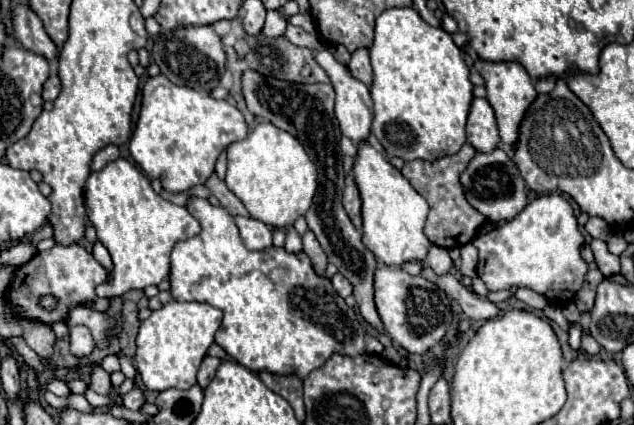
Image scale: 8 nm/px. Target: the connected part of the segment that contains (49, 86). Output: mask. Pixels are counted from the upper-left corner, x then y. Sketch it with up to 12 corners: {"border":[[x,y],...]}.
{"border":[[49,76],[43,100],[55,100],[61,92],[59,76]]}

